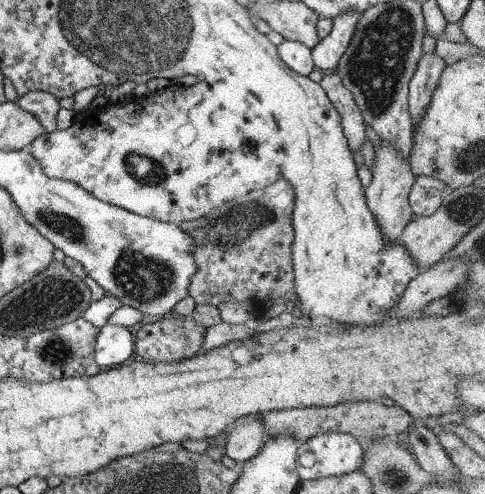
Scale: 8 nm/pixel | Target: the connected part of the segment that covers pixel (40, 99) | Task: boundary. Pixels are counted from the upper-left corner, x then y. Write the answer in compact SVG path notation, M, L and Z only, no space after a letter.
M35 90L23 94L15 102L21 110L39 118L37 122L43 126L46 134L55 131L55 113L58 110L58 104L53 94Z

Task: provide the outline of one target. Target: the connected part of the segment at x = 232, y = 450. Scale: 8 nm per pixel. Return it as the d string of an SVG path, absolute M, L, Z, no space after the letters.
M259 414L244 415L231 426L231 433L224 444L225 454L240 465L254 457L267 438Z

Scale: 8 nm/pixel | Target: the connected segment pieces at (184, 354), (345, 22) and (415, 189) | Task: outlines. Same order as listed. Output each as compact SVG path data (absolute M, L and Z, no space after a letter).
M190 314L186 316L166 315L160 318L148 319L141 322L141 326L135 334L133 340L133 352L152 362L173 362L180 359L189 358L198 352L203 344L203 334L205 328L196 324Z
M345 12L333 18L329 34L315 48L310 48L315 69L325 73L334 72L339 57L351 42L351 36L361 16L363 12Z
M416 176L408 192L408 203L416 217L425 217L437 212L444 200L447 186L431 176Z

